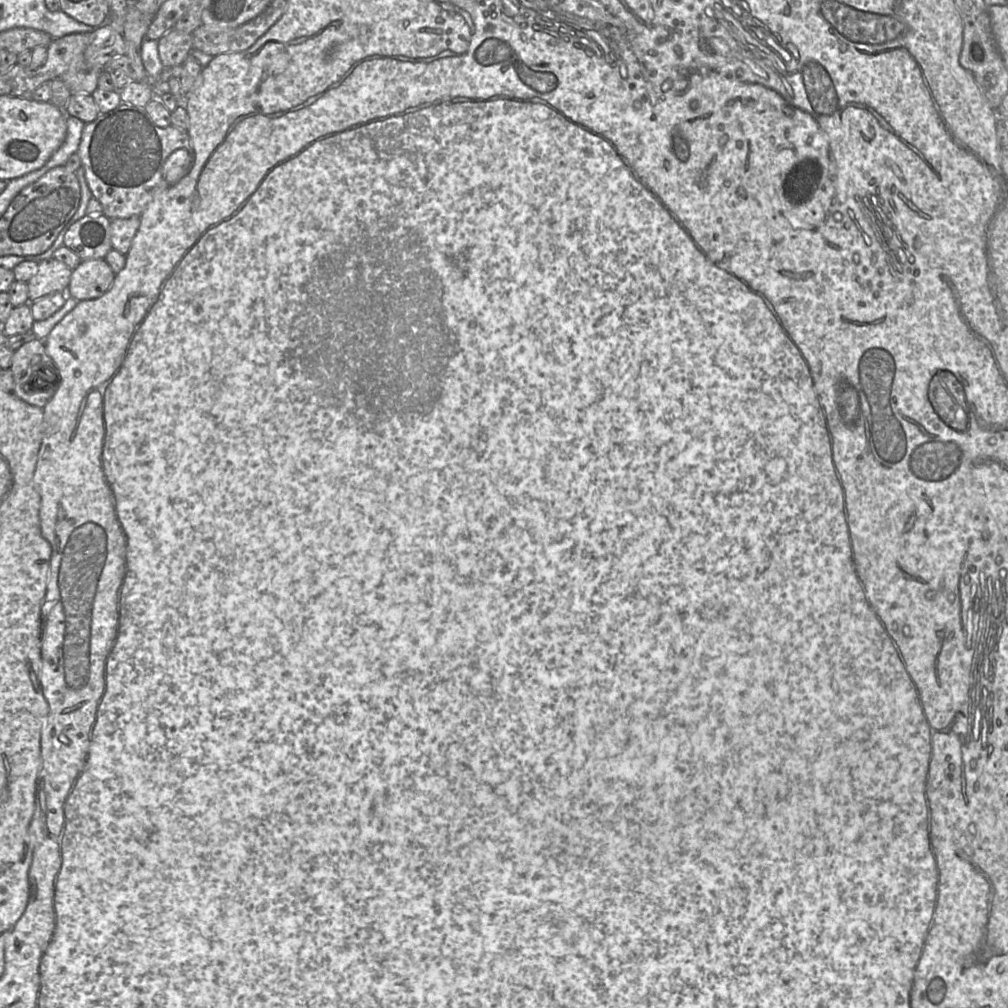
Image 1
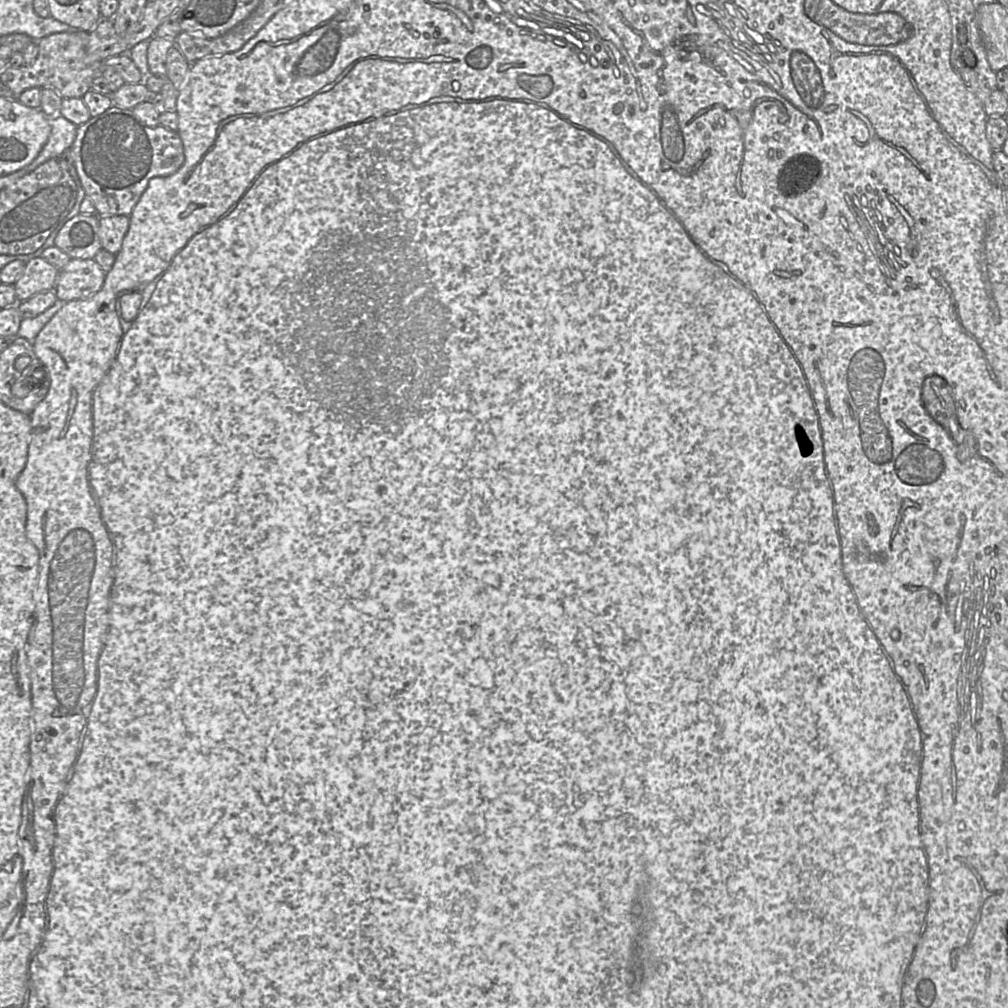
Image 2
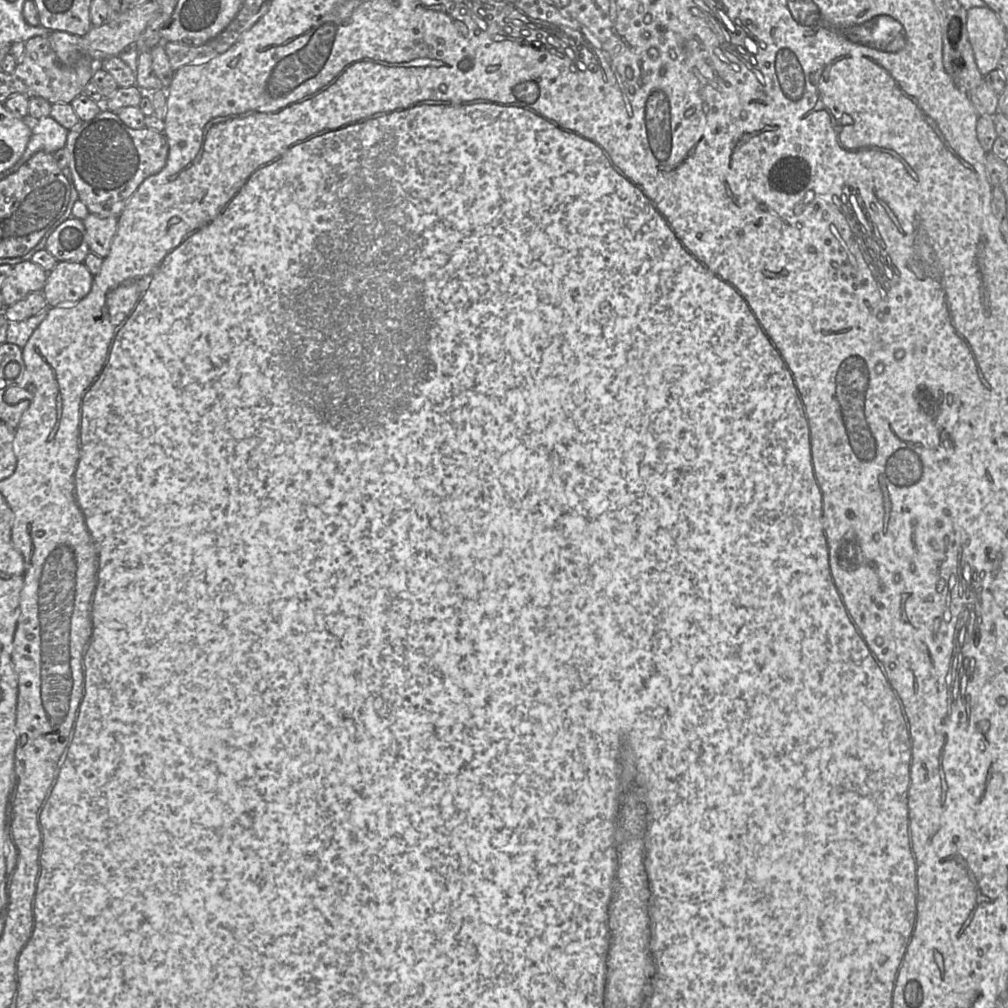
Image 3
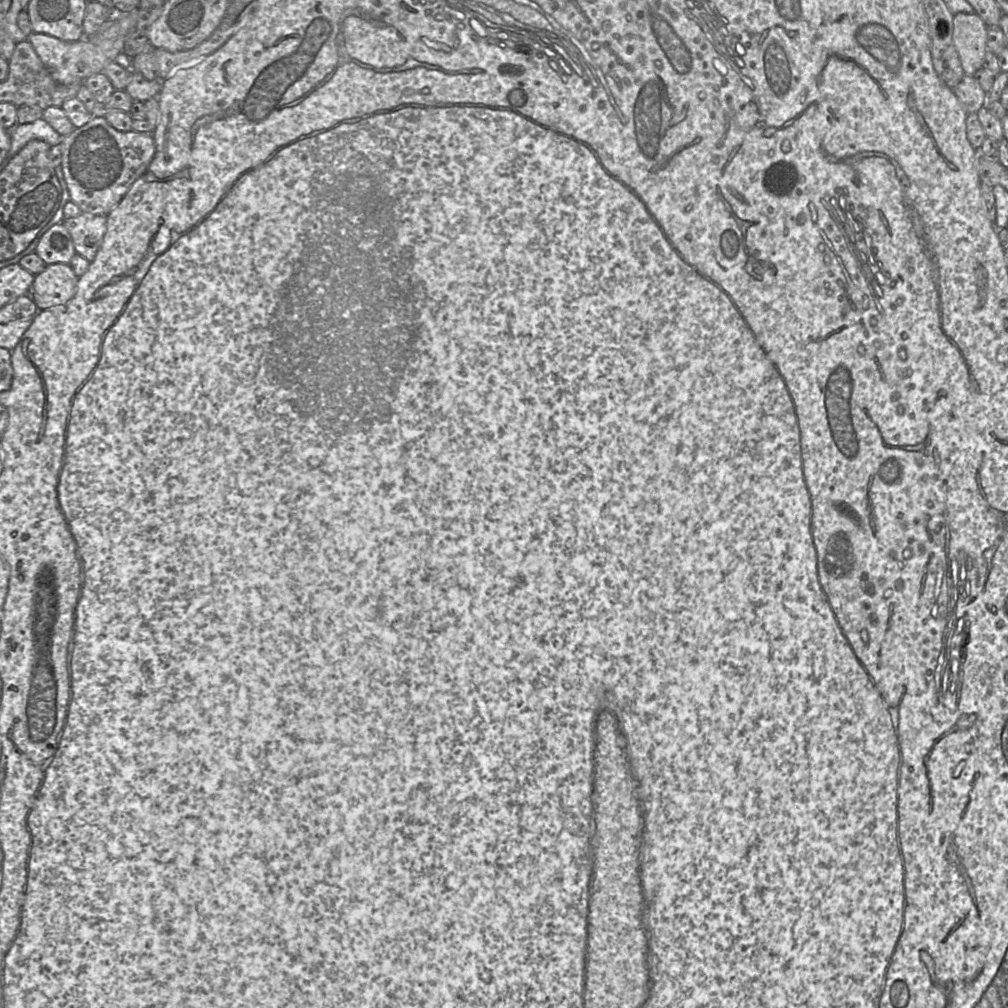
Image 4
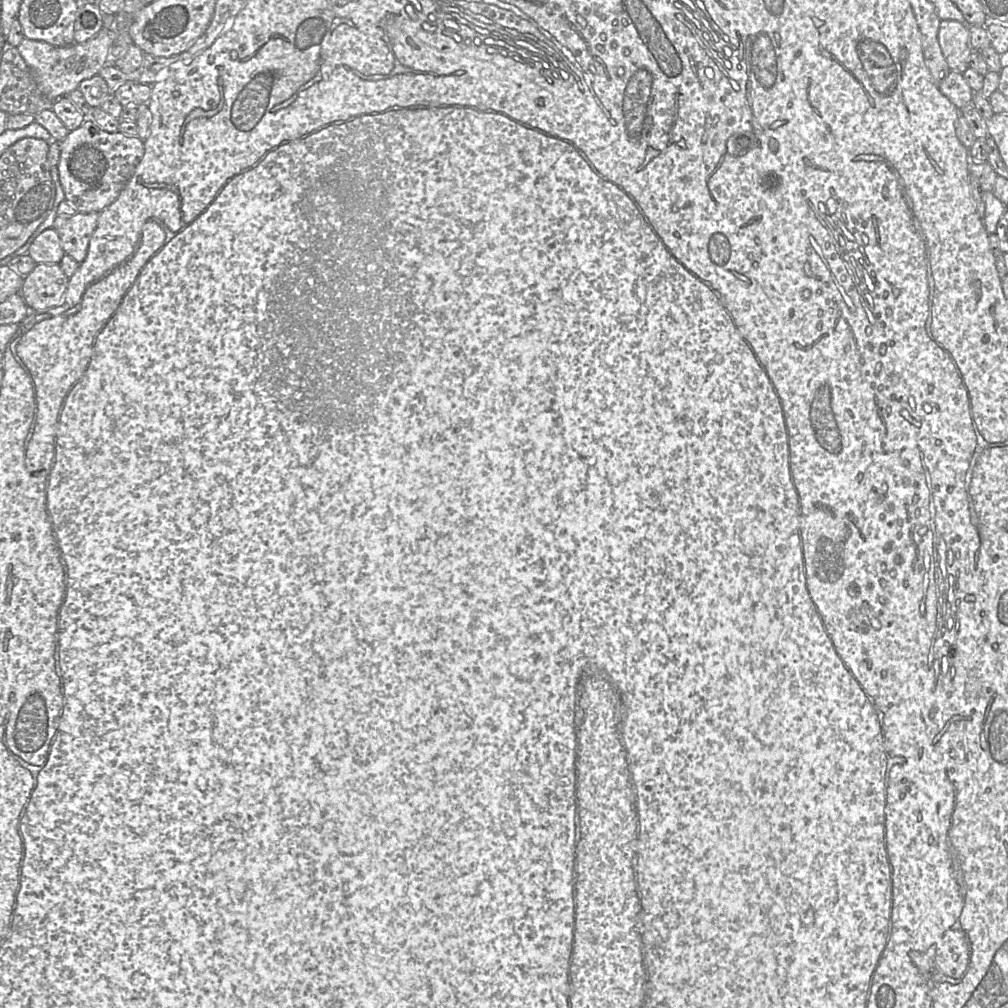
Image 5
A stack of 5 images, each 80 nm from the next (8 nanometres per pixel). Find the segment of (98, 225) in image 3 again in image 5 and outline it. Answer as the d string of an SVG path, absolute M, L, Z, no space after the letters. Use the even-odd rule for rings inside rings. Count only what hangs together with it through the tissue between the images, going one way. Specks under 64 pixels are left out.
M76 212L69 218L57 216L53 222L52 228L57 232L65 254L79 264L87 256L98 216L95 212Z

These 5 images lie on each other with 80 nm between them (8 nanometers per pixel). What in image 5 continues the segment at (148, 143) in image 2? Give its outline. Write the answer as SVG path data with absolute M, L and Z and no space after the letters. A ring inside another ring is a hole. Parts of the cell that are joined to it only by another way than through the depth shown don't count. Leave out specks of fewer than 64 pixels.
M94 122L84 123L70 131L60 142L57 164L59 181L67 200L77 212L95 212L112 204L125 189L145 152L145 142L137 136L106 132Z

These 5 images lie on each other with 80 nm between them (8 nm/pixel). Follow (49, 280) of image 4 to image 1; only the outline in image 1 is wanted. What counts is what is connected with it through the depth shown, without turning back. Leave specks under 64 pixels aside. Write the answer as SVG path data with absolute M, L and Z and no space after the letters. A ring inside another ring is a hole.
M88 259L72 270L67 296L76 300L94 299L105 294L114 283L116 274L105 259Z

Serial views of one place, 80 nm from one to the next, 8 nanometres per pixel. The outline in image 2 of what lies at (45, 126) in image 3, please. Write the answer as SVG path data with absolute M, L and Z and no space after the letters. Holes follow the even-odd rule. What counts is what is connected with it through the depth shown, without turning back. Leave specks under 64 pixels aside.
M61 115L50 117L50 125L51 133L46 144L39 155L22 169L32 172L44 162L53 158L57 159L63 152L70 150L75 140L78 126Z

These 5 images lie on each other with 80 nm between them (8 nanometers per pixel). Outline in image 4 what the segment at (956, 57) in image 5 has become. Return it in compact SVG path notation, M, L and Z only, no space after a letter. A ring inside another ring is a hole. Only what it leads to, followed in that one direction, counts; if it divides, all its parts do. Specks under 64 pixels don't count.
M959 13L954 16L952 40L965 75L973 76L983 67L988 28L976 14Z

